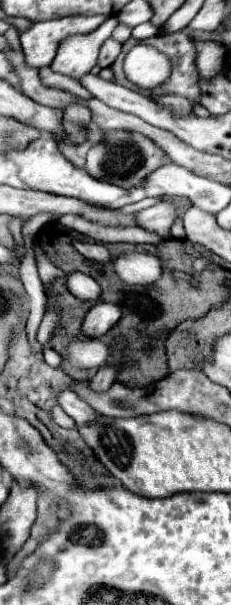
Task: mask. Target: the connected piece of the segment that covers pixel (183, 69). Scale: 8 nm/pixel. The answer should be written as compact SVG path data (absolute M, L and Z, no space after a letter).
M183 32L157 34L157 36L147 38L143 42L149 44L149 46L155 46L163 54L167 54L169 60L171 60L171 64L173 64L171 78L163 86L155 88L151 94L145 94L145 96L151 96L151 100L155 100L157 104L163 104L165 108L171 108L171 112L175 112L175 114L179 114L179 112L191 112L191 108L195 104L199 104L199 78L197 78L197 66L195 66L195 56L197 56L195 44Z

